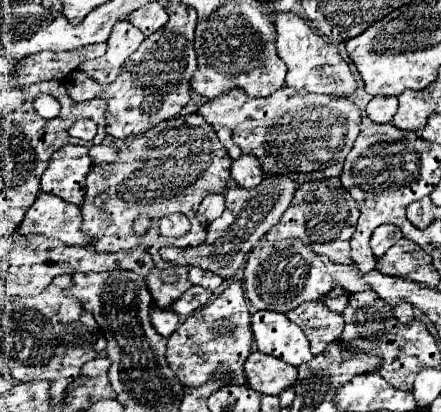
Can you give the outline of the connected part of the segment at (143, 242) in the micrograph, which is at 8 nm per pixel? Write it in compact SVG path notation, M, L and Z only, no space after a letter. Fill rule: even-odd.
M189 114L189 116L177 116L171 120L165 120L157 126L153 126L147 132L157 132L157 158L149 158L149 160L127 160L127 158L119 158L113 164L101 164L101 166L91 166L91 172L87 174L87 192L85 192L85 202L81 204L81 212L83 212L83 230L89 236L95 236L95 250L99 252L117 252L117 250L125 250L125 248L135 248L135 246L143 246L153 262L157 266L161 266L161 256L159 256L159 248L163 246L197 246L203 244L205 240L205 228L203 224L197 220L197 208L201 204L201 200L211 194L211 192L223 192L227 182L229 182L229 154L227 150L219 144L215 130L203 120L199 118L199 114ZM169 212L183 212L189 222L191 222L191 230L187 236L175 240L175 238L161 238L157 234L157 222L159 216L165 216ZM139 214L149 214L151 218L151 228L145 234L137 234L133 232L133 218L137 218Z

